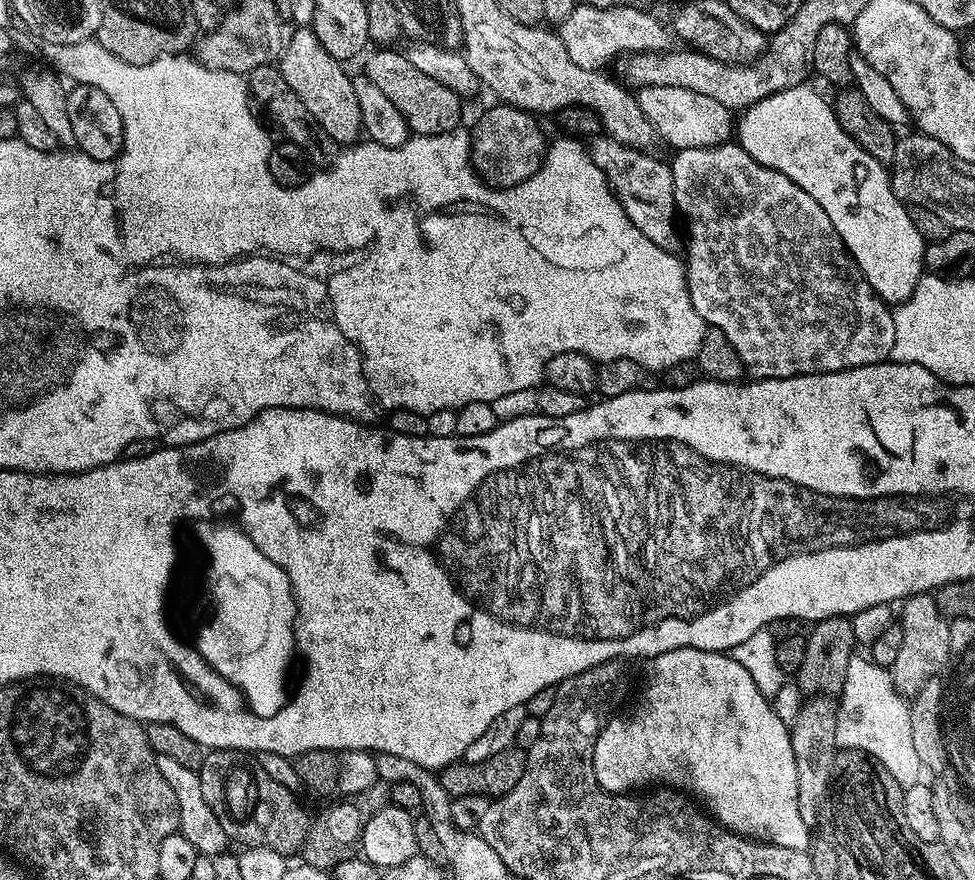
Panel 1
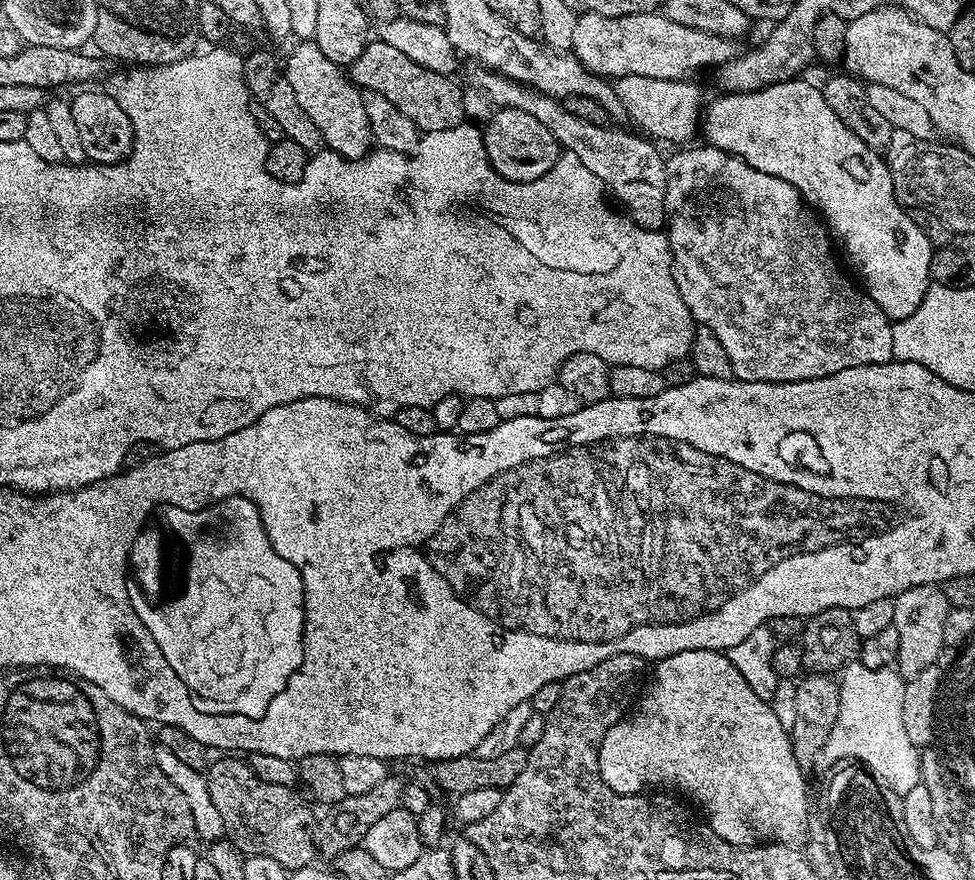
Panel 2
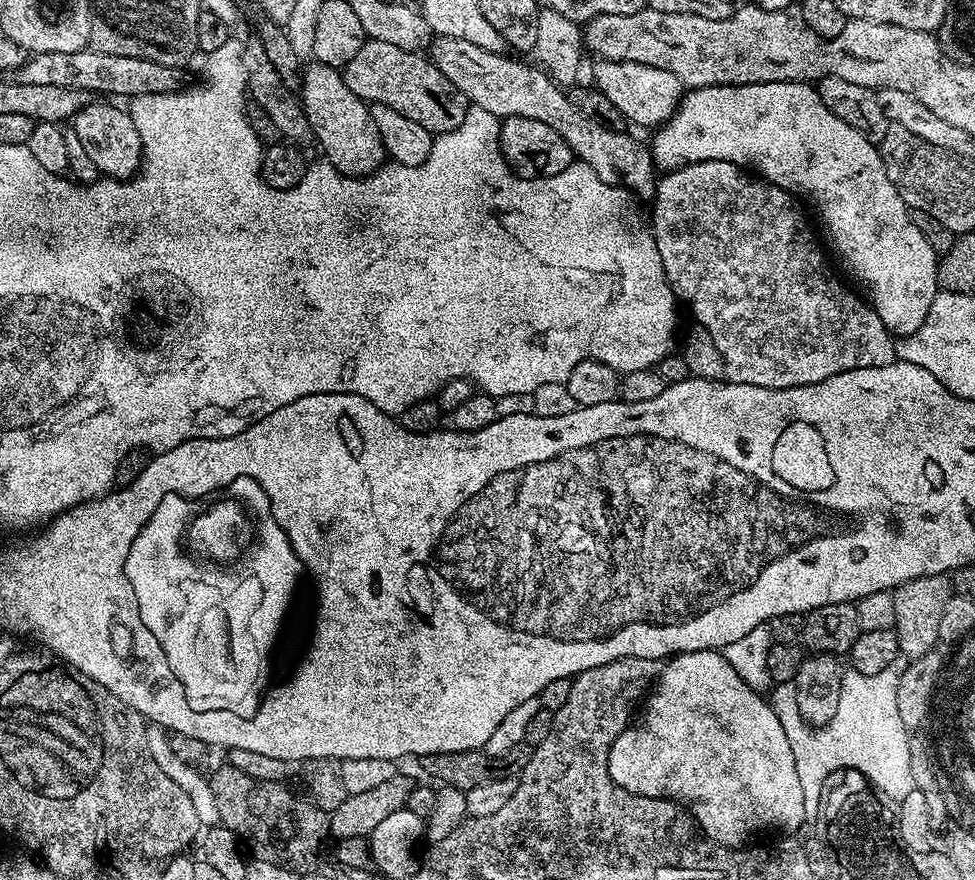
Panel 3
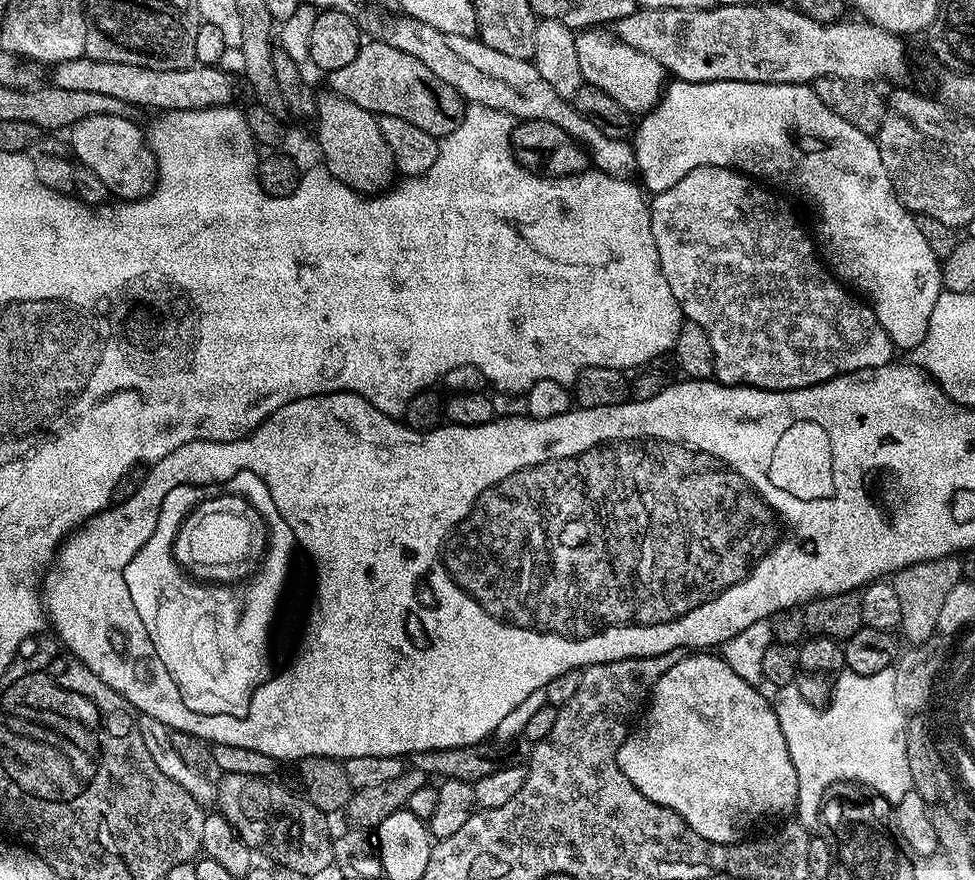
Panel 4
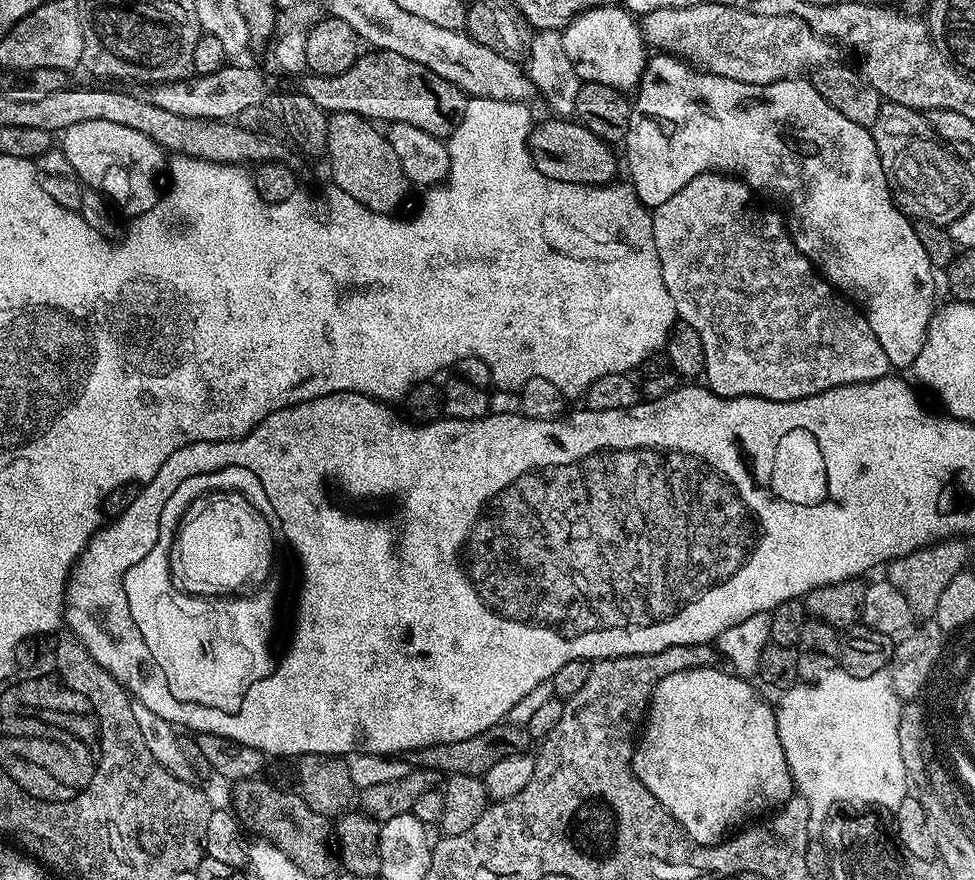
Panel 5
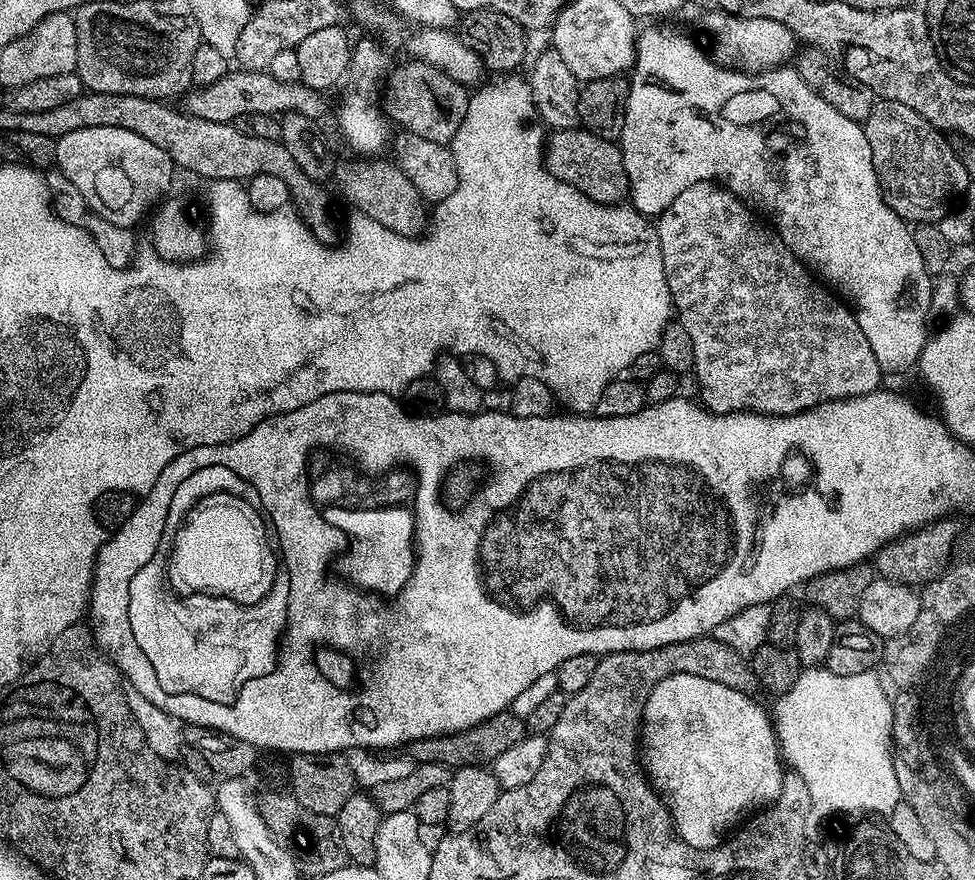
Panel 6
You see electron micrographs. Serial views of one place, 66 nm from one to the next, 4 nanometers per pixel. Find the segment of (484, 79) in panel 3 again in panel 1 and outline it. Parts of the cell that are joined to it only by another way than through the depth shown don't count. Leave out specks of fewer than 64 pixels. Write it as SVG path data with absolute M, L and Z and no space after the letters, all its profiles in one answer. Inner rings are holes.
M606 134L591 137L586 151L592 164L602 170L614 198L619 202L629 222L643 236L650 238L654 246L667 252L679 253L682 248L682 228L678 223L676 187L671 163L664 161L663 164L658 157L651 156L651 151L626 146Z

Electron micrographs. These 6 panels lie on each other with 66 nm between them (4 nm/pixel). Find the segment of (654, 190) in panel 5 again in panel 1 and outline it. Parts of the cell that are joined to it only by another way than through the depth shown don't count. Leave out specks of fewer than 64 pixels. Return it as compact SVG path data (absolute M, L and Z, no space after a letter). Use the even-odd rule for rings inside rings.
M803 83L787 88L743 109L741 116L744 117L738 120L738 143L763 168L786 174L790 182L802 186L802 190L806 190L806 194L810 194L810 198L814 198L814 202L826 210L852 261L860 267L866 282L870 282L876 295L885 304L895 306L906 302L910 294L914 294L914 286L918 286L921 276L925 275L926 242L922 234L918 234L914 222L910 222L905 201L894 194L892 177L886 165L878 162L878 158L866 154L866 150L862 150L862 146L858 146L858 142L854 142L854 138L842 130L835 107L829 101L827 104L814 89L808 87L807 83Z

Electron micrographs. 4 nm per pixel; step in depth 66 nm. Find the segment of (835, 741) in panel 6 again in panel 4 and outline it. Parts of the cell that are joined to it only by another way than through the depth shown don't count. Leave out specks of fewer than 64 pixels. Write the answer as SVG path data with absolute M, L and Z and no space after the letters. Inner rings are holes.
M892 668L886 670L878 670L878 674L870 674L863 676L862 674L854 674L853 672L844 670L835 677L835 683L832 685L832 695L828 699L825 707L816 707L806 702L800 696L796 685L794 683L786 685L786 687L779 689L774 696L774 707L776 710L776 717L778 718L778 726L782 726L782 738L786 738L786 746L790 750L790 762L794 762L794 774L798 774L798 804L796 806L795 815L798 817L798 823L808 831L809 834L814 833L814 825L816 825L816 815L819 814L822 805L825 803L826 795L824 791L827 790L831 784L836 784L839 780L853 780L856 784L865 784L868 788L873 788L878 795L889 805L896 805L905 794L913 791L914 783L911 780L911 774L914 771L914 765L908 761L908 751L910 745L905 740L904 730L906 723L905 713L901 712L898 706L898 698L894 698L894 671Z

